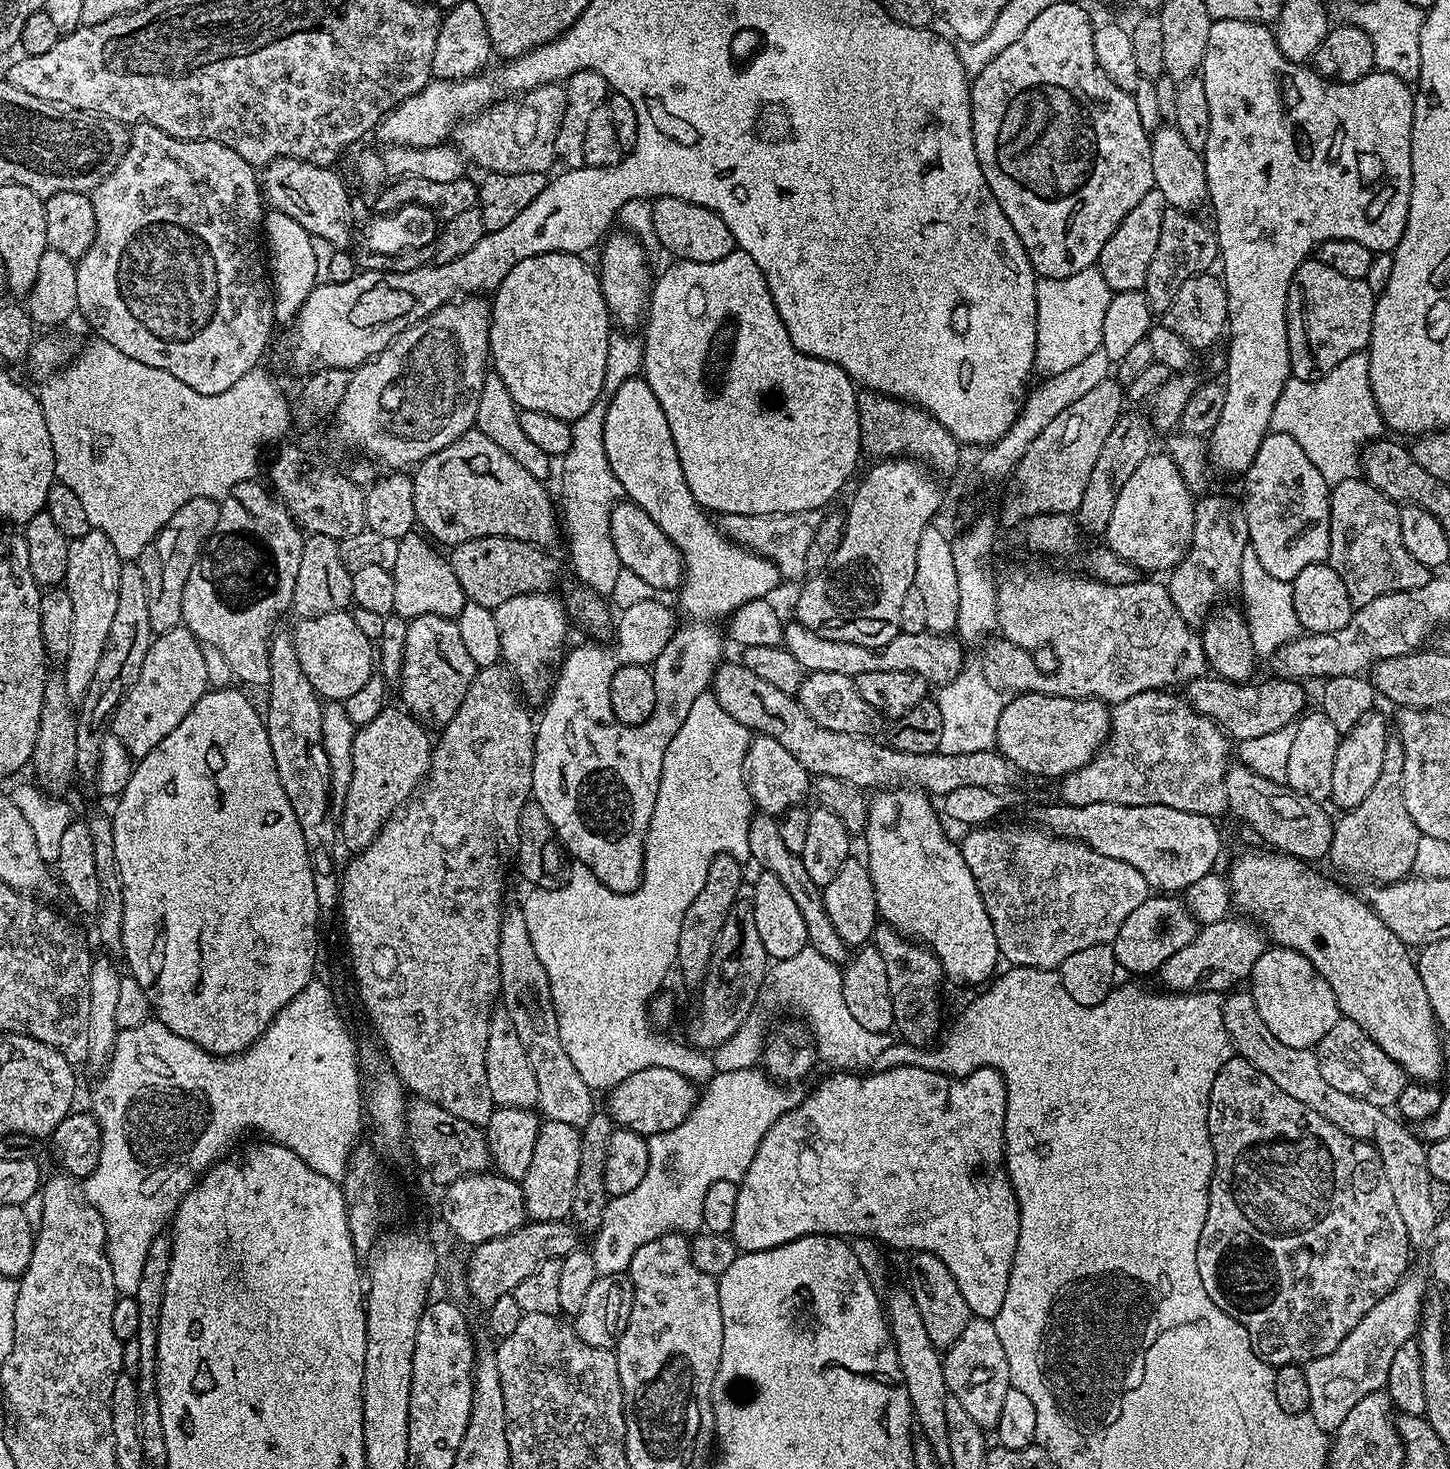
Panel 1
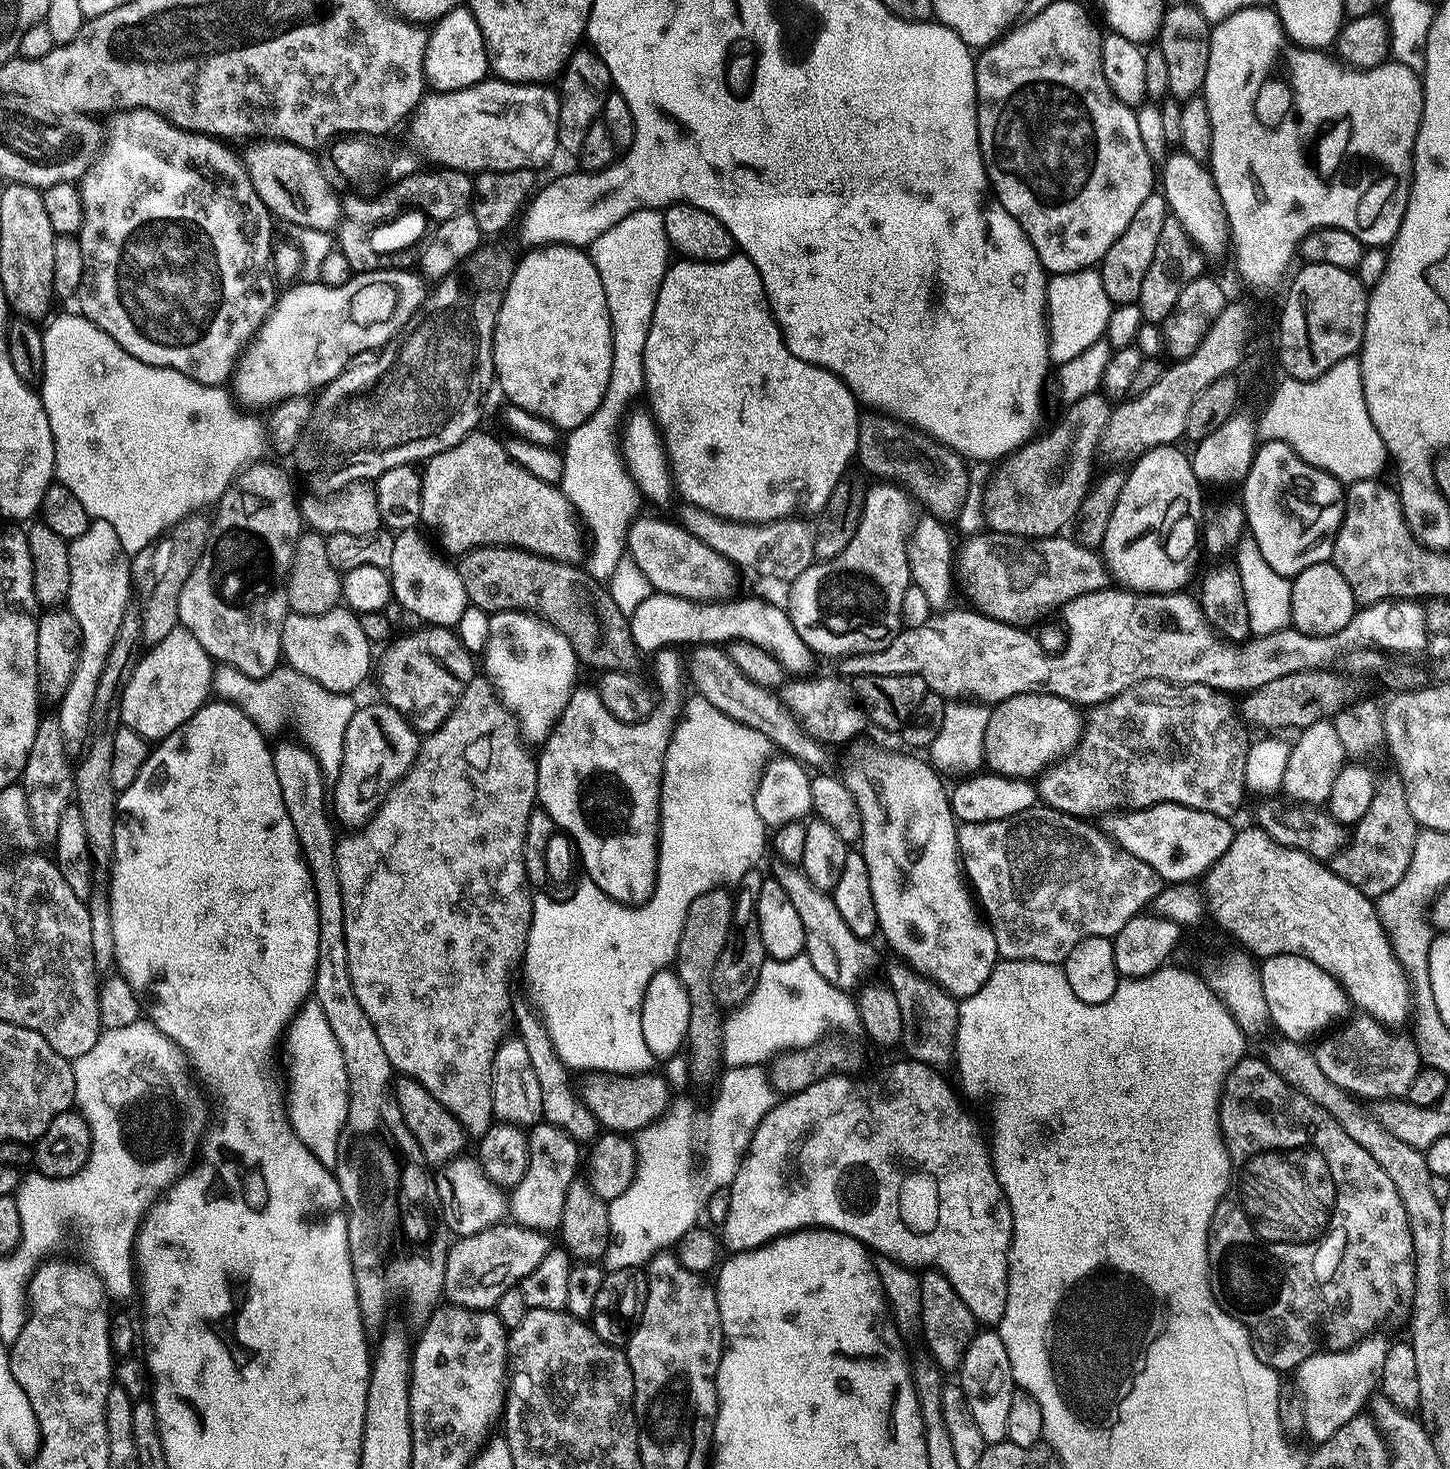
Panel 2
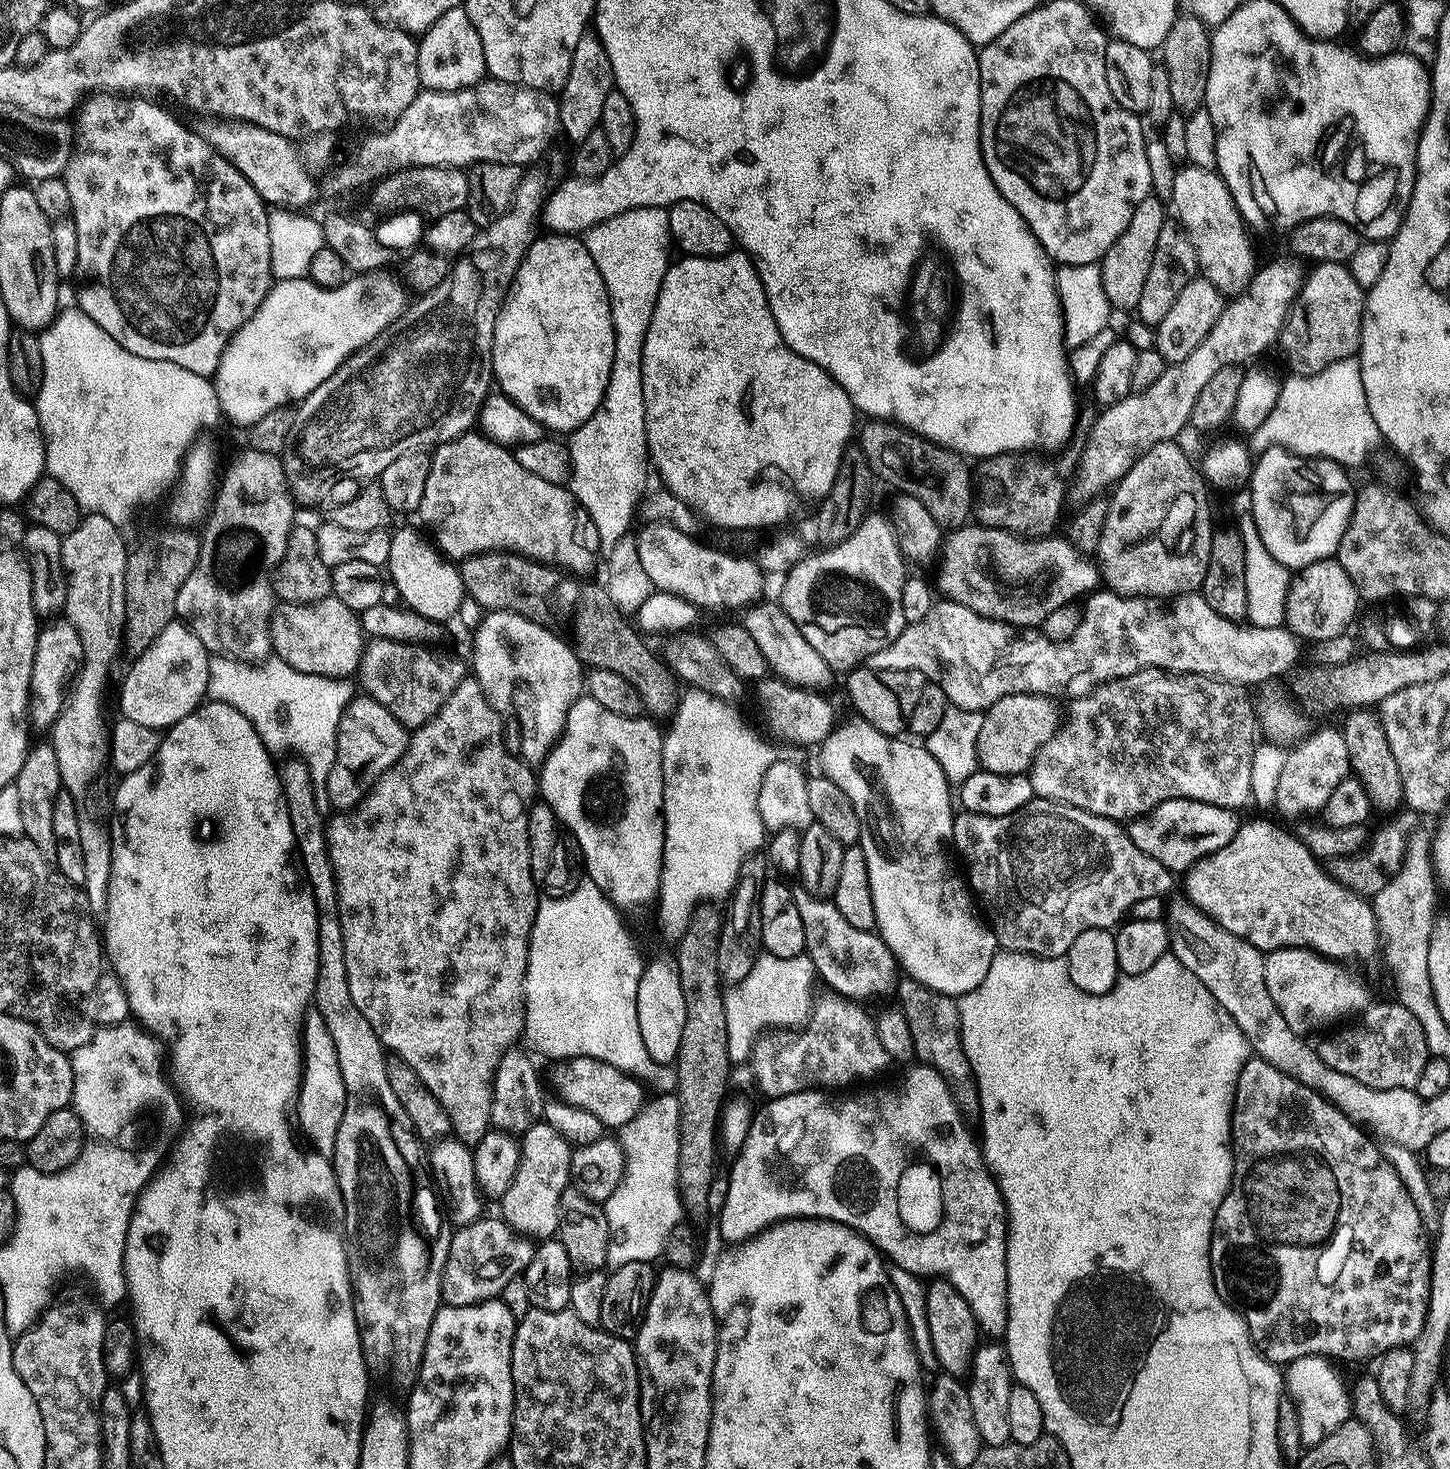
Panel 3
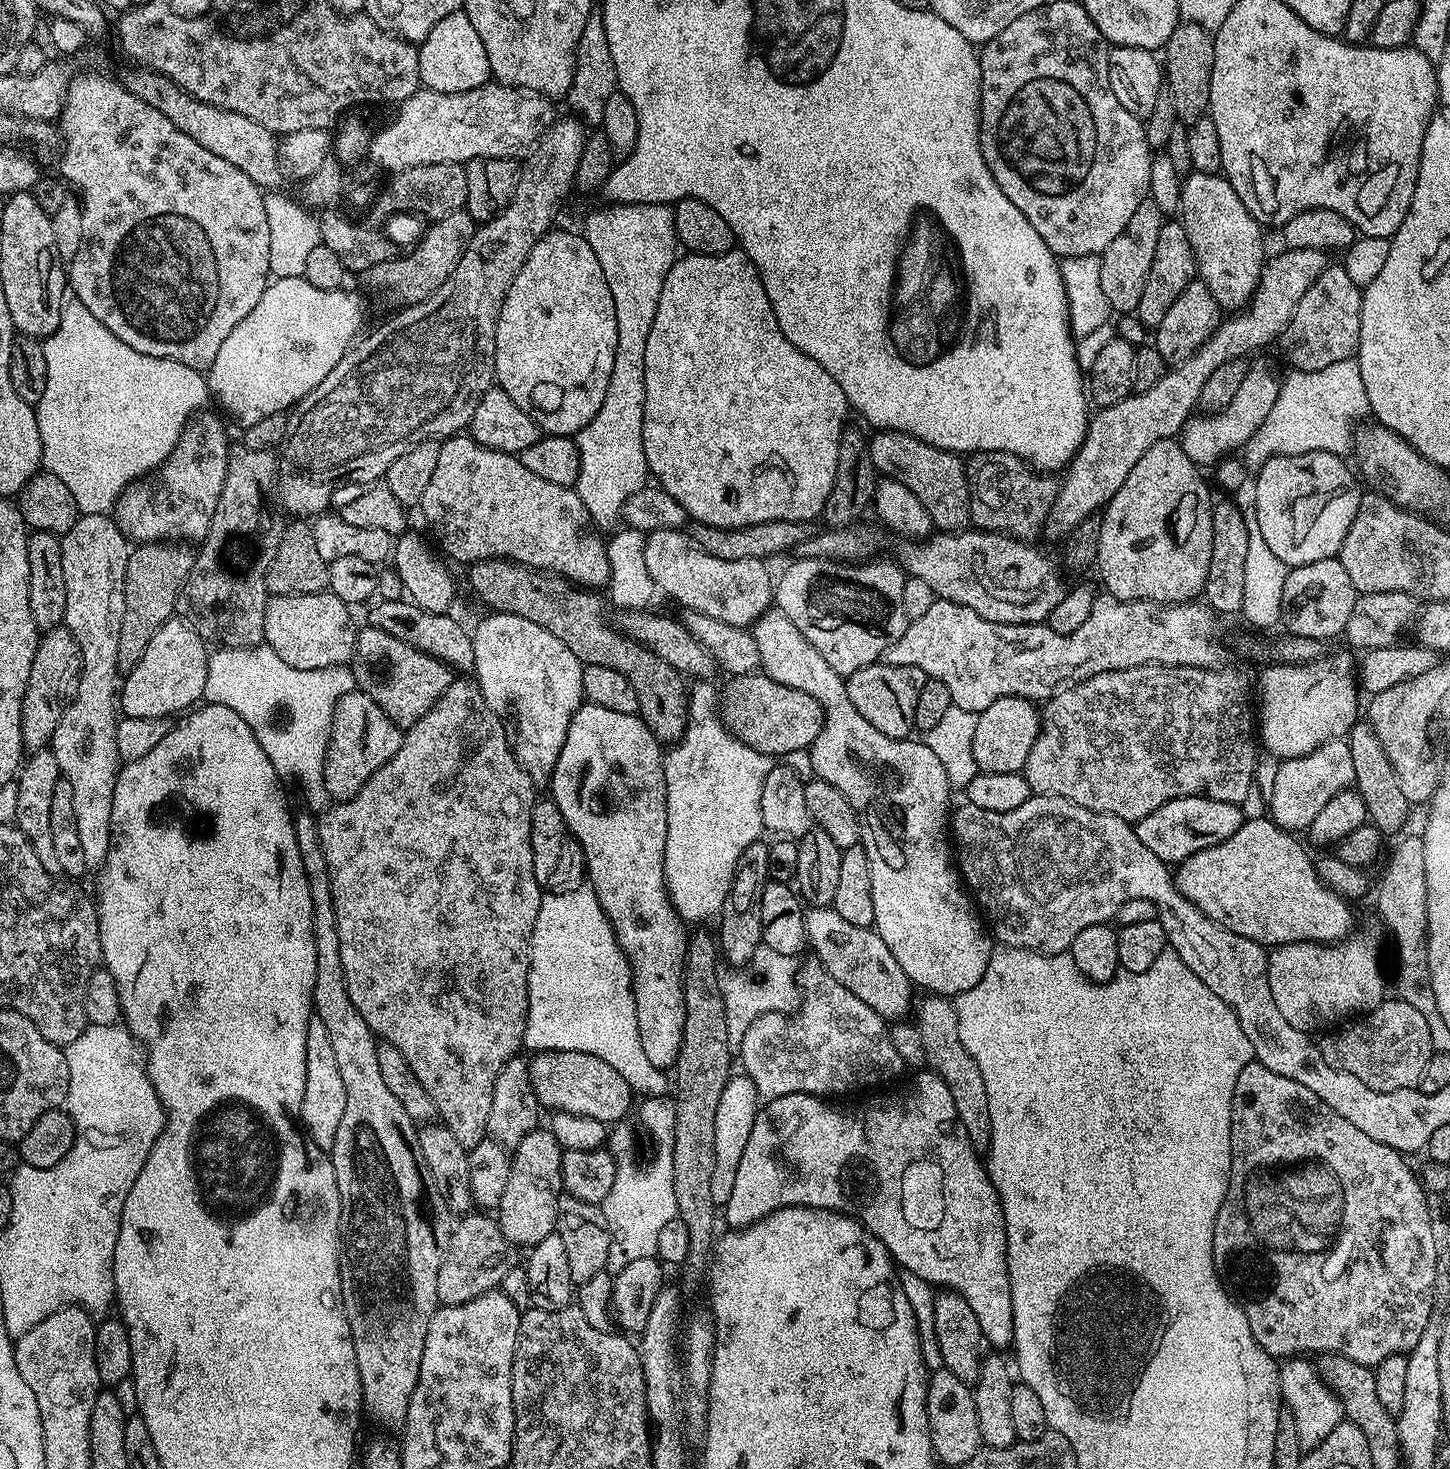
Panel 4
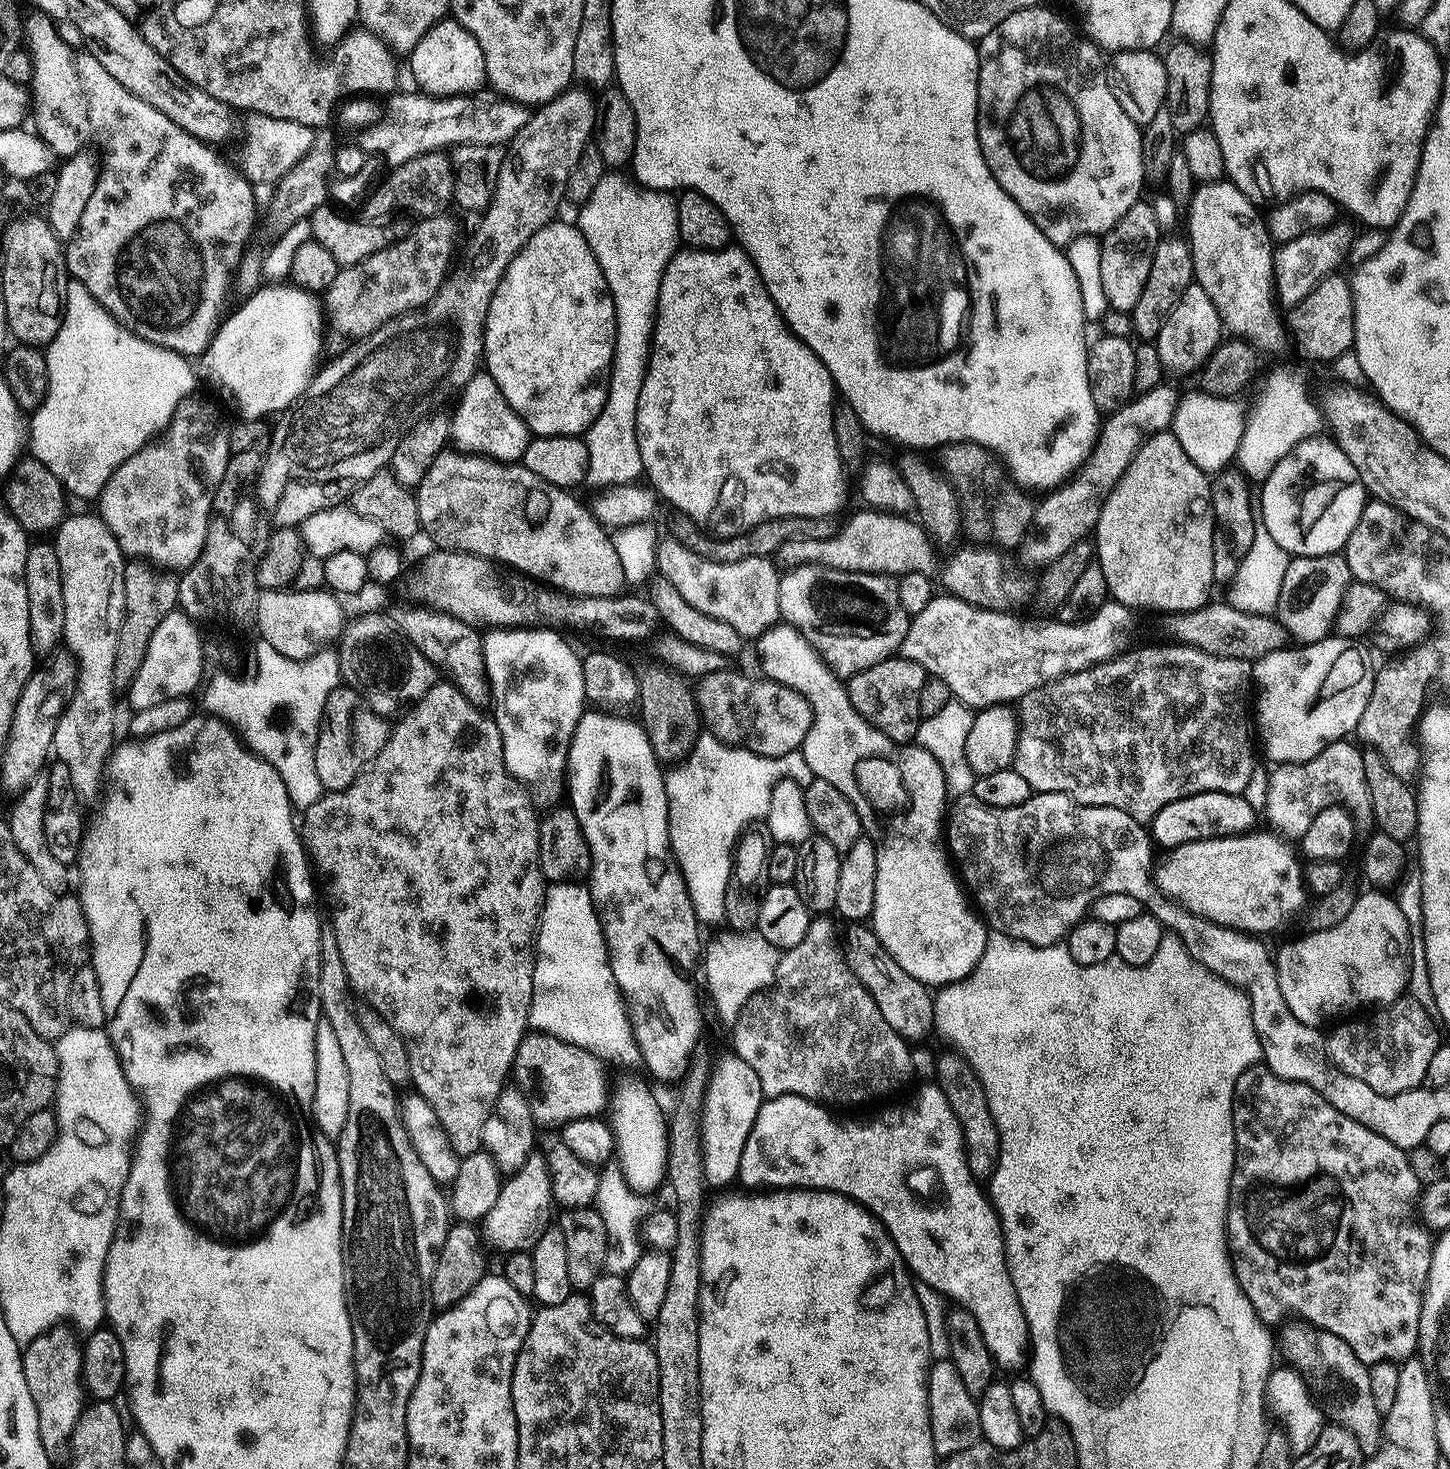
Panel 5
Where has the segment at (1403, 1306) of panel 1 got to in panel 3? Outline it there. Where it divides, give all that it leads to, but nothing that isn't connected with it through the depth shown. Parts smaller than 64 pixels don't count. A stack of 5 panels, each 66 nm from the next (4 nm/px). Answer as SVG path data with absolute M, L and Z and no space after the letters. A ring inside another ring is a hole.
M1303 1356L1286 1368L1286 1392L1296 1403L1300 1422L1301 1445L1311 1446L1322 1442L1354 1412L1354 1396L1344 1385L1340 1372L1327 1356Z

